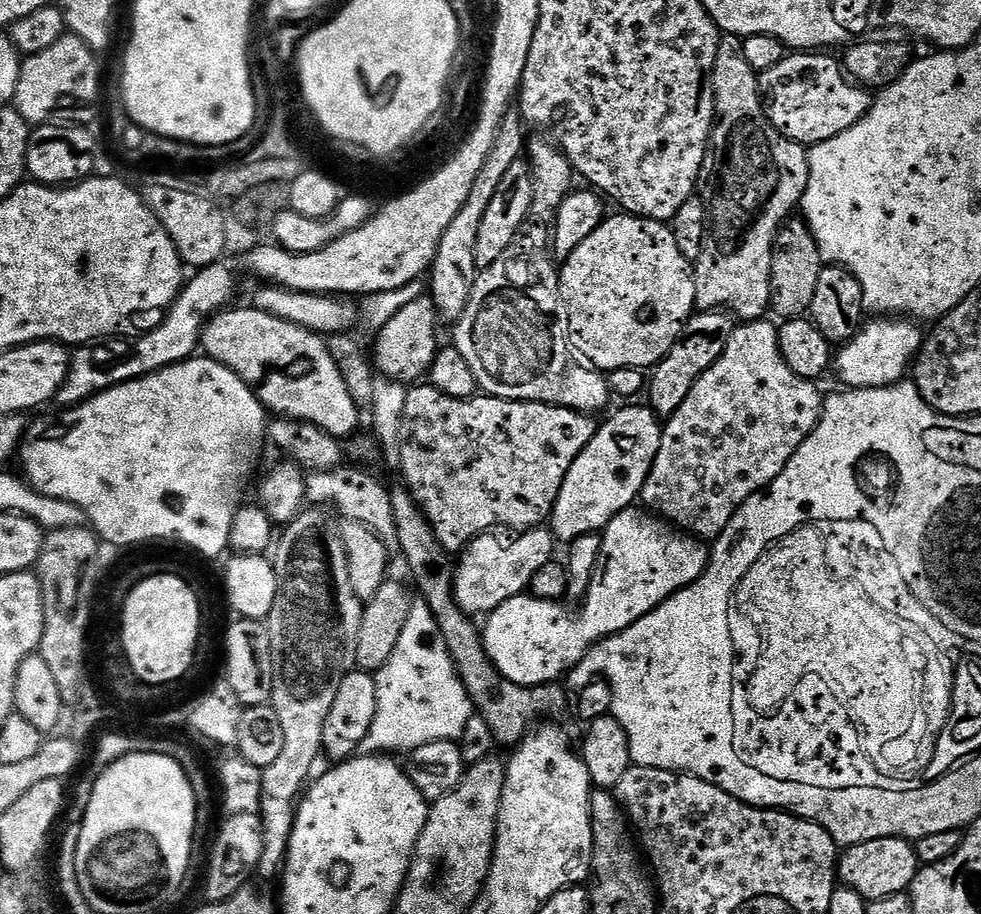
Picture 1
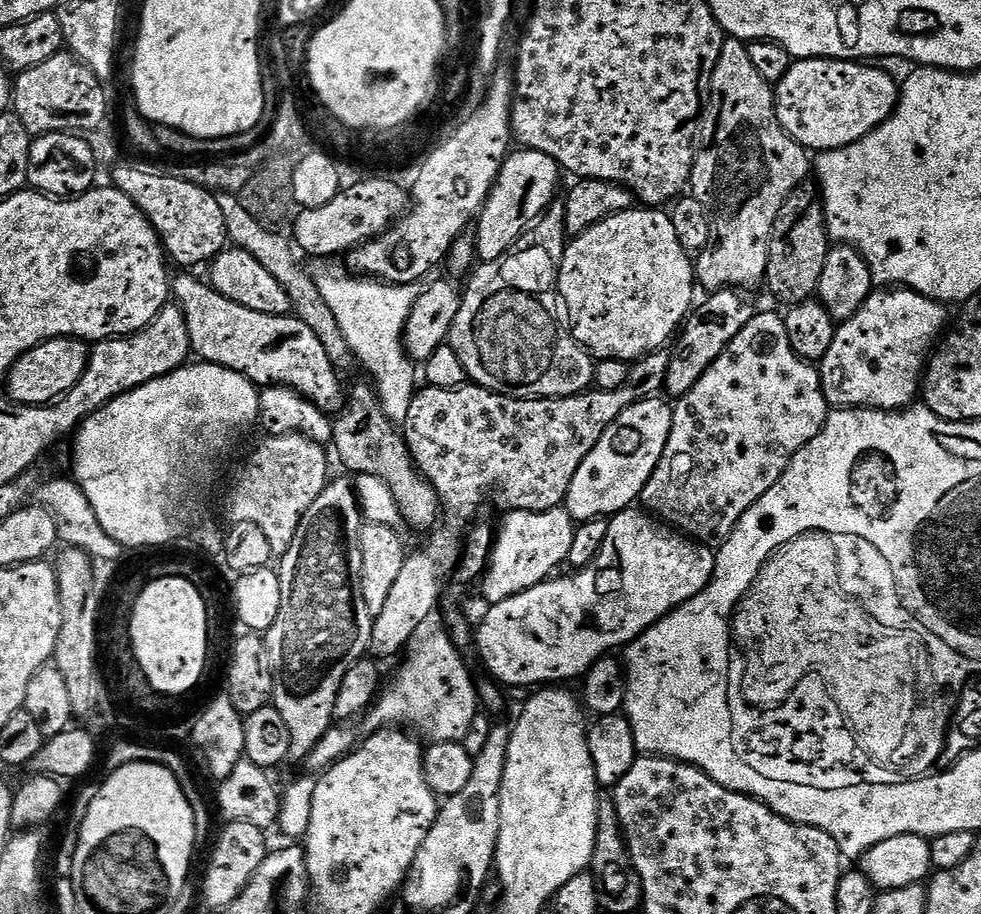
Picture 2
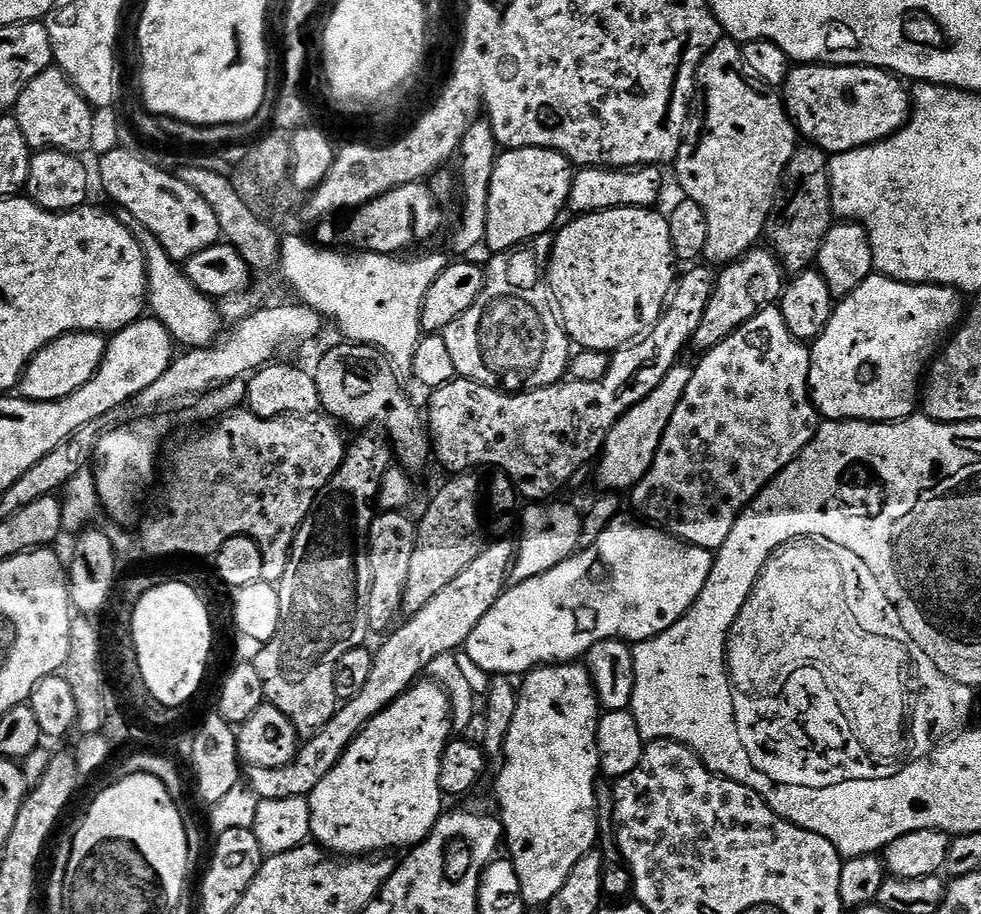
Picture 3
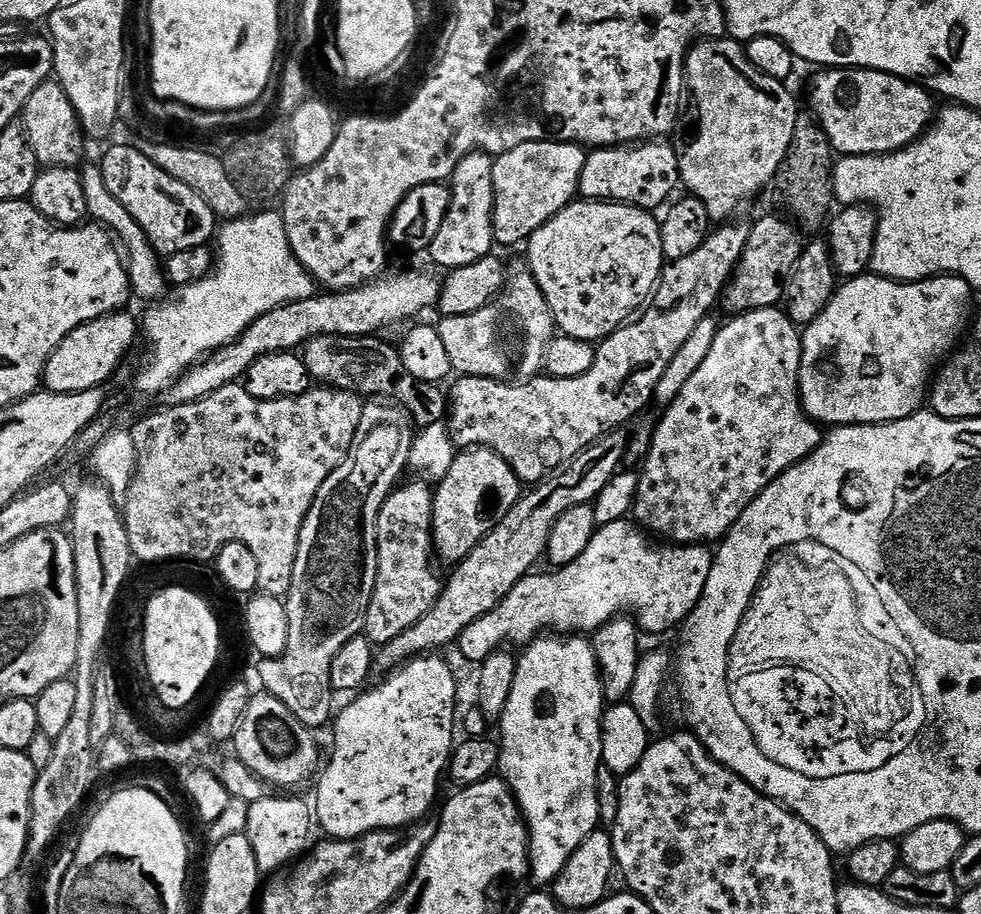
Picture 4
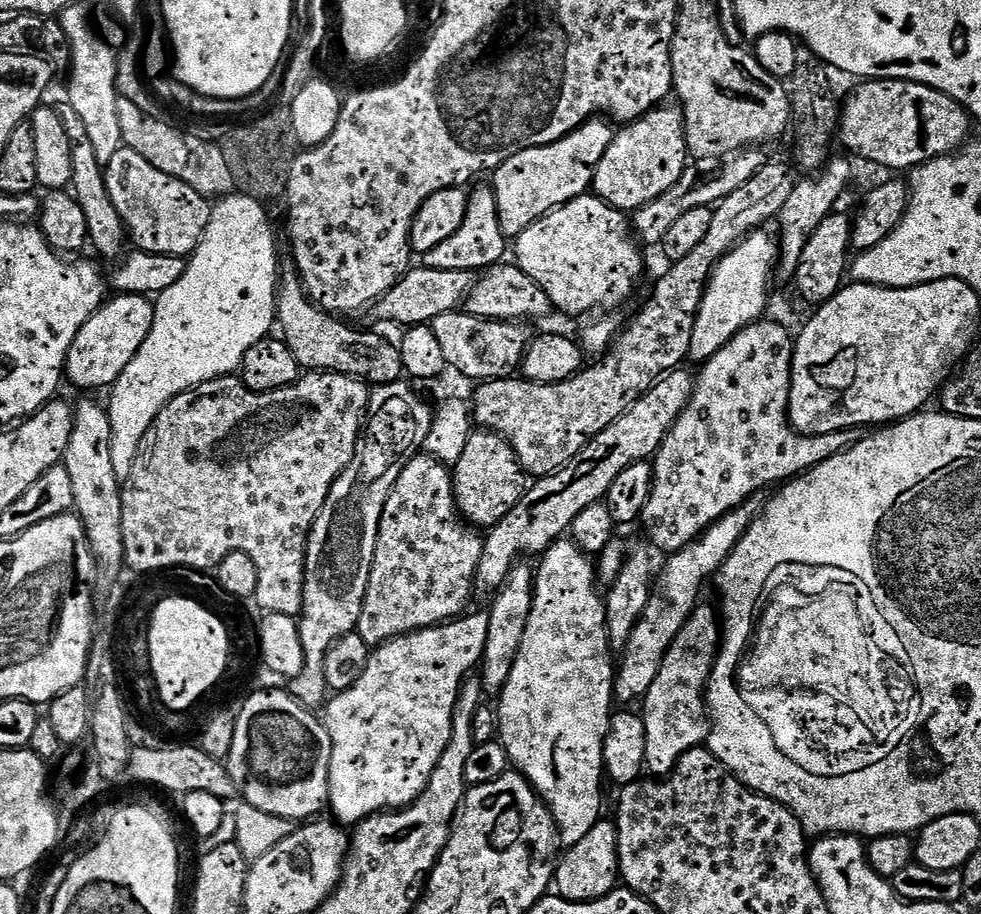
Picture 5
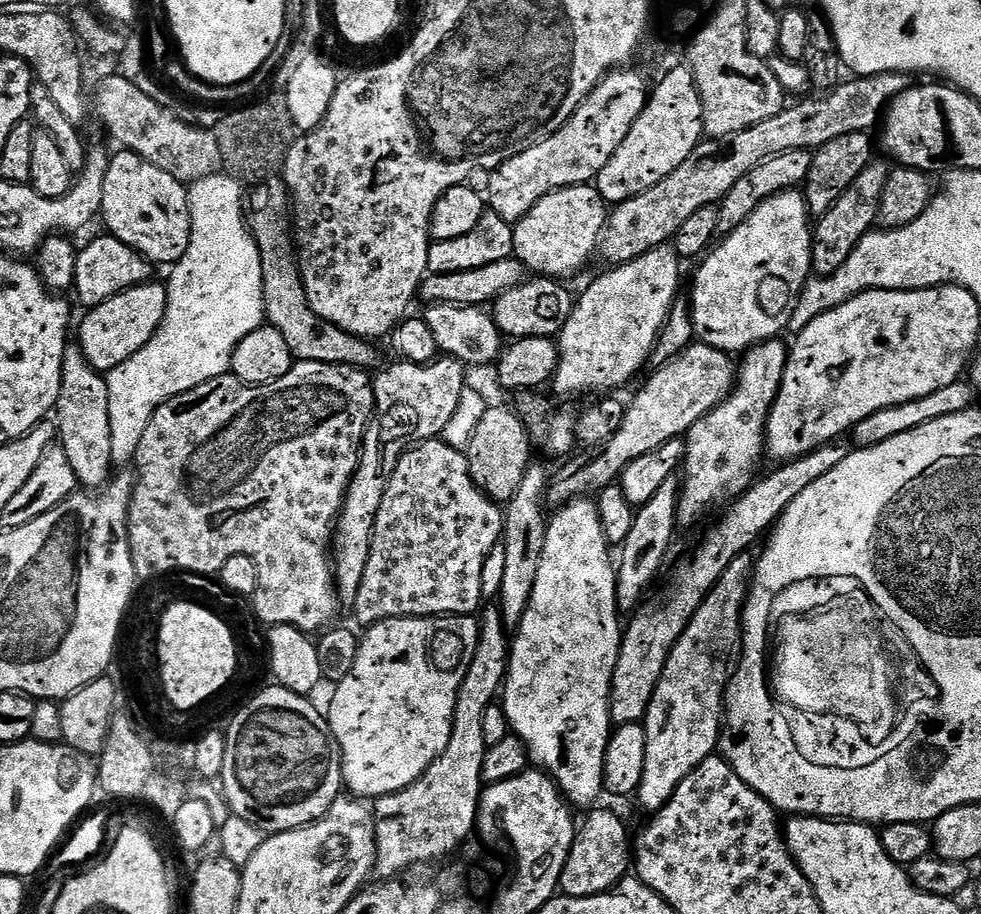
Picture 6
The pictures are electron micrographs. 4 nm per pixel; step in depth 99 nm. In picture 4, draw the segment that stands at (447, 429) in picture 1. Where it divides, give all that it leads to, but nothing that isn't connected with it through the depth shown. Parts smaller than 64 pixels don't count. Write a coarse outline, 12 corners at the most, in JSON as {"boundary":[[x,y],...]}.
{"boundary":[[713,227],[578,378],[460,376],[457,449],[535,486],[653,403],[742,258]]}

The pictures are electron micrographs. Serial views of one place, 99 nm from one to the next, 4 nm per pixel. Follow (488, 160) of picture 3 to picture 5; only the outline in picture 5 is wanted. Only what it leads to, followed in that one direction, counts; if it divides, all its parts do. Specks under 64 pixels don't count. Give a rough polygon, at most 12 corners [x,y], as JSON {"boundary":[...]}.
{"boundary":[[468,192],[466,216],[423,267],[479,273],[505,259],[496,192]]}

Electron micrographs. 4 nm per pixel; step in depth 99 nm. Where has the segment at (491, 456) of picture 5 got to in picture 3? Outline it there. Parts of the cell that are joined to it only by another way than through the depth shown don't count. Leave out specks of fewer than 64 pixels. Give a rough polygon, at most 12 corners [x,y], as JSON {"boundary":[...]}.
{"boundary":[[456,474],[416,524],[403,611],[418,614],[485,547],[482,480]]}

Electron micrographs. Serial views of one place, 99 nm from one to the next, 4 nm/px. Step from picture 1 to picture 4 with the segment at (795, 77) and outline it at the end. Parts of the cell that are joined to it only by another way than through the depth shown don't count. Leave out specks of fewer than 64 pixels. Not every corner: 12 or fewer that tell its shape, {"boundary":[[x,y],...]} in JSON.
{"boundary":[[830,68],[812,108],[833,153],[885,156],[933,119],[933,93]]}

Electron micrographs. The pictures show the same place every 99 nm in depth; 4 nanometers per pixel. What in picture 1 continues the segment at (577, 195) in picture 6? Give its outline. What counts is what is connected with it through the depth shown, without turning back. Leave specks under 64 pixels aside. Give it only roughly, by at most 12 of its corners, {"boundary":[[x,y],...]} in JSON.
{"boundary":[[609,215],[563,261],[568,339],[648,370],[696,308],[667,223]]}

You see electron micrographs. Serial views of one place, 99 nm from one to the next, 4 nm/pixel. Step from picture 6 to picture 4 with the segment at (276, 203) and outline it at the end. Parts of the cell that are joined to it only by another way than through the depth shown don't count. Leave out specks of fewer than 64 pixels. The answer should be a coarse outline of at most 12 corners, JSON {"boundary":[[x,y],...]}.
{"boundary":[[379,335],[304,345],[317,385],[387,398],[420,428],[441,423],[445,389],[416,380]]}

